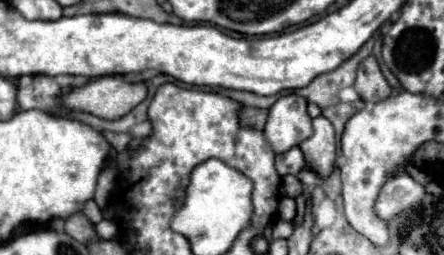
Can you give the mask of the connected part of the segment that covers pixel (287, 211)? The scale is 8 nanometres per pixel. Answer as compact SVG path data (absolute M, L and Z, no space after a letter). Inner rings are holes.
M284 197L284 199L280 201L278 215L280 215L280 219L284 219L284 221L292 221L294 215L296 215L296 203L294 203L294 199Z

